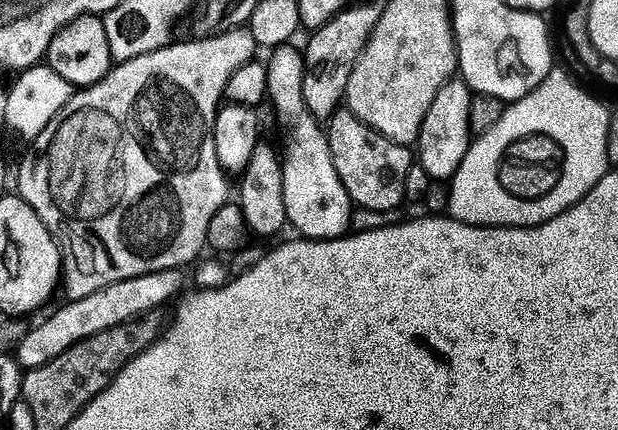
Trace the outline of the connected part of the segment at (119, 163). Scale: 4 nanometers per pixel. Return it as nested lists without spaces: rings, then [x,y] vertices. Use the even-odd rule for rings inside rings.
[[[246,26],[232,28],[229,32],[217,32],[215,36],[191,39],[184,40],[181,44],[173,42],[166,48],[159,48],[157,52],[142,54],[133,60],[117,63],[108,76],[102,78],[102,82],[79,89],[67,106],[48,123],[48,141],[44,141],[44,138],[35,141],[36,152],[40,157],[33,164],[28,160],[20,164],[18,195],[32,207],[38,218],[42,218],[42,222],[46,222],[46,226],[60,243],[64,255],[62,292],[65,292],[68,300],[81,300],[98,290],[106,290],[106,286],[114,286],[130,278],[187,269],[187,264],[195,265],[201,259],[200,251],[208,248],[210,222],[214,214],[218,214],[218,210],[222,210],[222,206],[230,200],[228,196],[230,176],[218,162],[218,146],[214,144],[216,114],[225,99],[224,91],[234,70],[257,59],[258,49],[254,42],[254,34]]]

